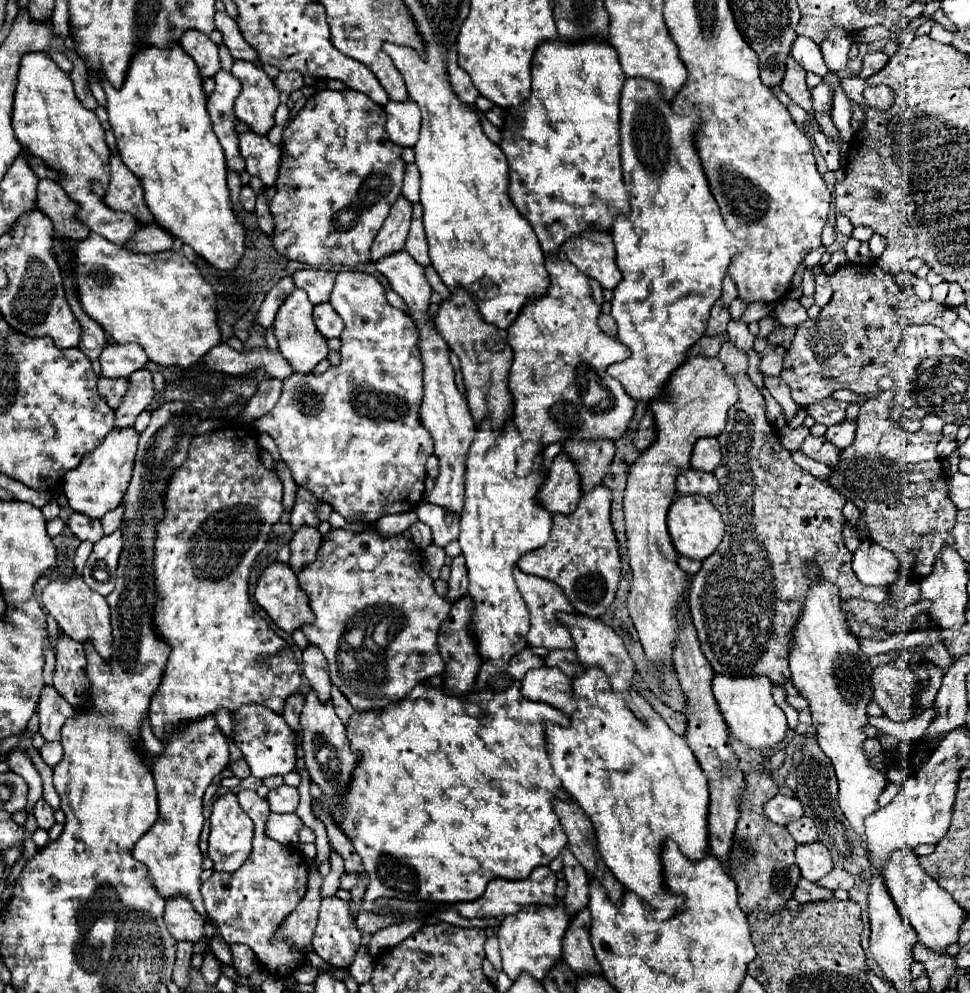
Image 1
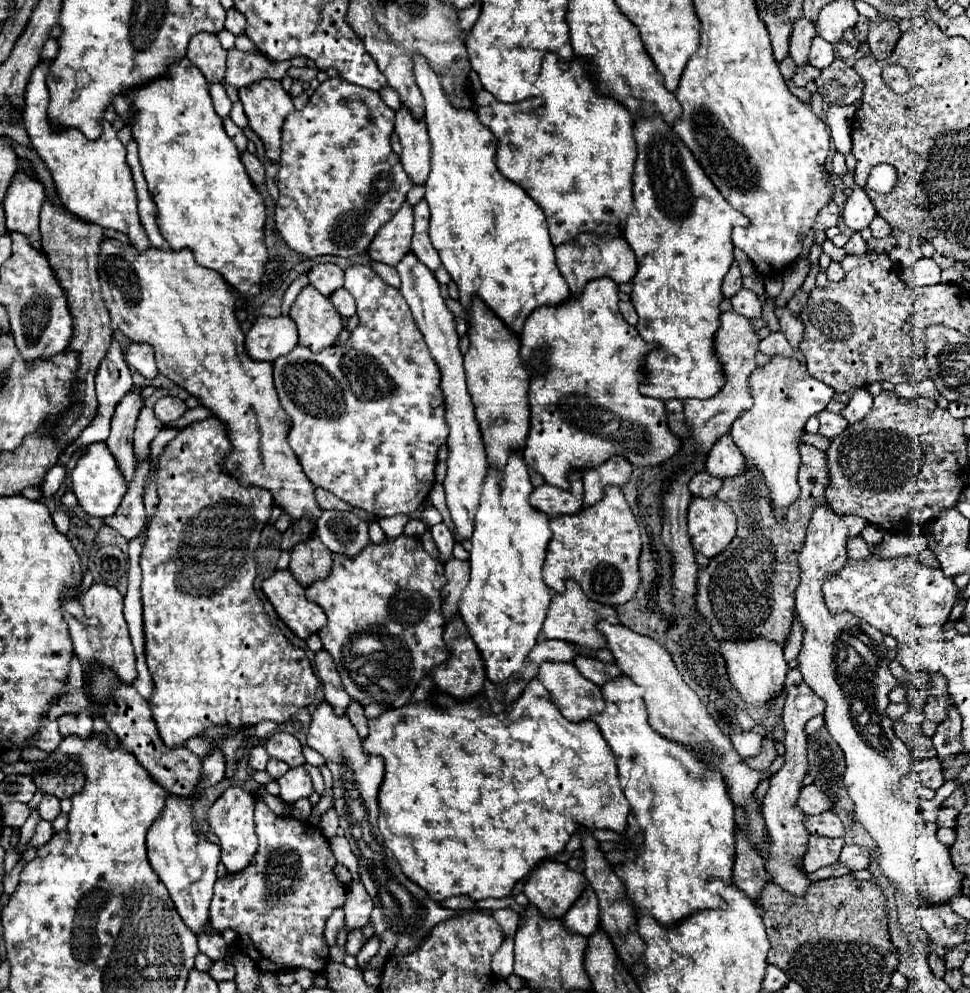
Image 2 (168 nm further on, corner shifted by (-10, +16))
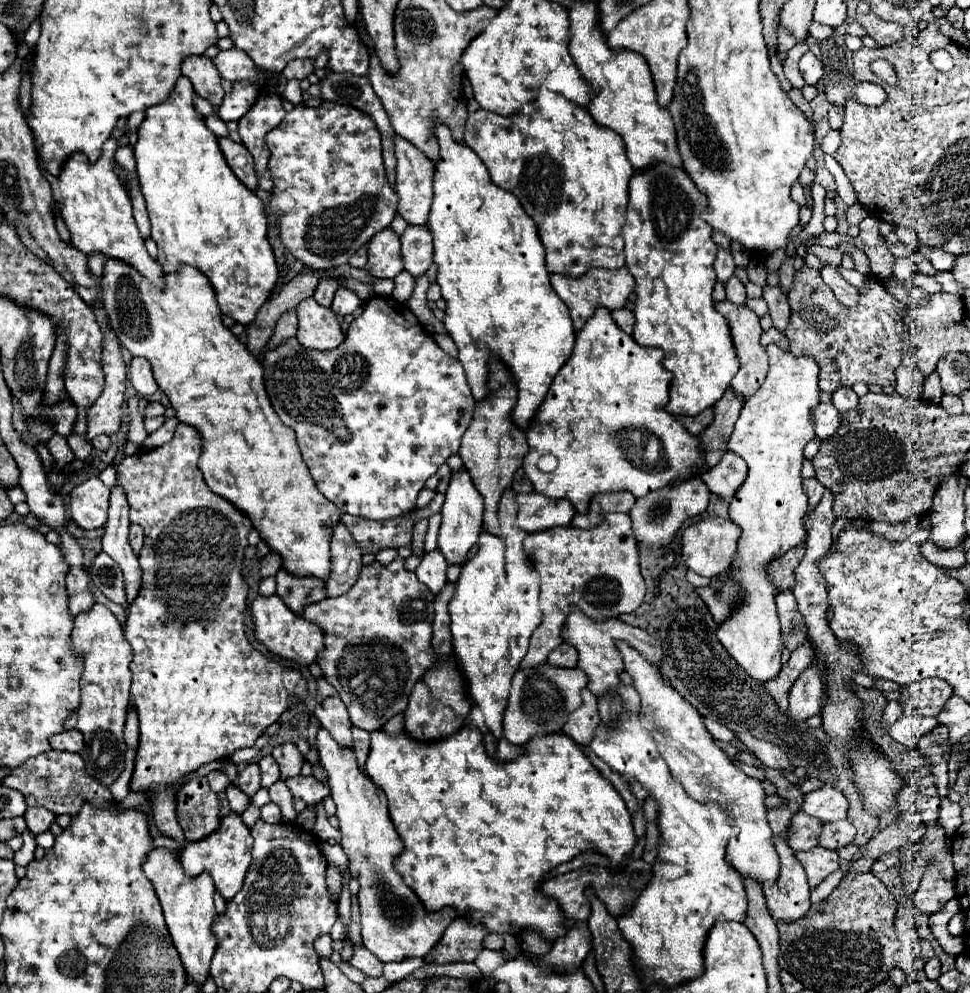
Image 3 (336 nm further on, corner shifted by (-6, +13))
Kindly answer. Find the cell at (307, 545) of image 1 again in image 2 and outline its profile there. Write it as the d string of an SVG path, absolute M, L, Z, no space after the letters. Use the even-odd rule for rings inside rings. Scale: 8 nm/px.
M316 534L308 536L306 540L292 548L290 570L302 586L308 586L318 578L326 578L330 568L332 552L316 538Z

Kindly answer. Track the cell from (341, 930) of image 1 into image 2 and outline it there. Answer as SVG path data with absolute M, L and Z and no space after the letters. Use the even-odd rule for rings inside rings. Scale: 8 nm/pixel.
M256 800L256 834L258 834L258 852L254 860L242 870L218 878L214 884L214 898L210 906L212 926L222 932L224 928L234 928L240 936L240 946L254 960L260 970L280 970L280 968L308 968L320 972L326 966L326 942L324 942L324 924L336 908L342 908L346 902L346 886L334 876L332 868L336 864L334 854L322 836L320 828L310 822L296 818L278 818L270 812L264 800Z

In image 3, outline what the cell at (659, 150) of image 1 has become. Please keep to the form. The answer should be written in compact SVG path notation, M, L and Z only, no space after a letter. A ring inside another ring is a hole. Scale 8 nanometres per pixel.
M656 163L648 171L636 171L630 179L630 203L626 225L622 227L626 267L636 281L636 325L632 337L642 347L660 347L666 351L662 365L674 375L666 411L686 417L694 417L706 407L712 407L730 387L730 381L738 371L738 355L732 345L730 325L726 317L714 309L712 301L712 289L716 283L712 267L716 259L716 245L712 241L710 225L700 217L702 209L704 195L698 193L686 173L670 167L668 163Z

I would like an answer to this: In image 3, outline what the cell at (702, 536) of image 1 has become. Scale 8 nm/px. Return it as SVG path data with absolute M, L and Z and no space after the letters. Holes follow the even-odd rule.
M706 517L694 525L690 525L682 535L682 557L690 571L702 575L702 577L718 577L724 573L734 559L734 551L740 539L738 525L730 519L722 517Z

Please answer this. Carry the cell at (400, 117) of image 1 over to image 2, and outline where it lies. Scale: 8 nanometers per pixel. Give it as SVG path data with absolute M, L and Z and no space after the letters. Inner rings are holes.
M402 106L396 112L396 134L402 142L402 164L412 182L422 184L430 172L430 140L426 134L426 120L414 118L414 114Z

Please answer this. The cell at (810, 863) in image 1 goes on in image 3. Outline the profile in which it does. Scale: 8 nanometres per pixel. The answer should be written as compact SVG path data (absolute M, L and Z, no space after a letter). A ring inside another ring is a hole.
M814 847L810 851L796 853L796 859L802 863L802 867L808 875L808 885L812 889L818 887L832 871L836 871L840 867L838 853L824 849L824 847Z

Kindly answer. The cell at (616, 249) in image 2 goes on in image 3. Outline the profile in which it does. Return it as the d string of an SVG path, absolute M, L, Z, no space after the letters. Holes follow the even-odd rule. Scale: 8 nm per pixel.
M622 267L618 271L592 269L590 273L586 273L584 277L578 277L578 279L568 279L564 275L550 275L550 283L552 283L554 291L558 293L558 297L568 305L572 325L574 325L576 333L584 327L584 323L594 315L594 311L598 307L606 307L608 311L622 309L626 305L626 301L628 301L628 295L634 289L634 279L632 279L632 275L630 275L630 271L626 267Z

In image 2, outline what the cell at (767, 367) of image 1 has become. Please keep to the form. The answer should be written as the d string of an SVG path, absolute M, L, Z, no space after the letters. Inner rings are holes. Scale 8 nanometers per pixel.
M776 308L776 316L780 320L780 332L786 336L786 340L790 342L792 348L798 348L802 334L804 334L804 326L802 326L800 318L790 314L786 308Z

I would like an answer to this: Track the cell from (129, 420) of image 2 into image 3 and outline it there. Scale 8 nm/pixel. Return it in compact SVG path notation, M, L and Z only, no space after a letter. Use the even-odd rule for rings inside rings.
M116 485L110 493L110 509L108 521L104 525L106 533L102 537L102 551L108 553L122 569L124 583L126 583L126 601L132 603L142 585L142 569L138 557L132 553L128 543L128 505L124 491Z

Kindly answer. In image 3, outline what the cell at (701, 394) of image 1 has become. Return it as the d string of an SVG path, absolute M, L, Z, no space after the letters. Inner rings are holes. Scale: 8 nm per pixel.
M724 299L720 303L714 303L714 305L728 319L730 331L732 331L732 339L734 339L734 347L736 347L738 357L740 357L740 369L738 369L738 373L732 379L732 389L738 395L742 395L742 397L750 397L762 385L762 381L766 379L766 367L768 367L766 349L760 345L760 335L762 335L760 319L758 319L758 315L750 307L730 303L728 299Z

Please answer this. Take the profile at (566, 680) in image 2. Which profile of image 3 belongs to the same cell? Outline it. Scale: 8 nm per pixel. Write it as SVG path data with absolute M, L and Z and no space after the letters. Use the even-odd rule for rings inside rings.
M584 689L582 691L582 705L568 717L568 723L564 725L564 733L568 737L572 737L578 745L590 745L590 739L596 731L596 727L600 725L600 717L598 717L598 703L596 697Z

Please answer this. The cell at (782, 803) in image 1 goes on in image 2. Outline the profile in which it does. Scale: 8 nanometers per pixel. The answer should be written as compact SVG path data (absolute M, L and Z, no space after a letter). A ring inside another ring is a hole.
M814 784L812 786L804 786L800 790L800 796L798 796L798 802L796 806L804 812L804 814L822 814L826 810L830 810L832 802L824 796L822 790L818 790Z

